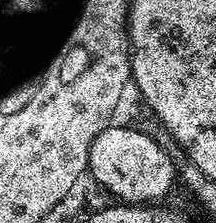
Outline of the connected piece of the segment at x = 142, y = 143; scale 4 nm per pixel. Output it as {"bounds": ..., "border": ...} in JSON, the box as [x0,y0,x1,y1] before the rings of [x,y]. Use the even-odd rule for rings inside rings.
{"bounds":[89,124,178,204],"border":[[[114,124],[109,128],[102,141],[99,143],[98,149],[93,153],[92,159],[89,162],[89,172],[91,181],[101,186],[104,190],[109,190],[110,193],[124,204],[156,204],[168,194],[168,189],[172,186],[172,177],[177,177],[178,166],[172,163],[172,158],[151,138],[148,134],[143,134],[140,130],[135,130],[132,126],[120,126]]]}

